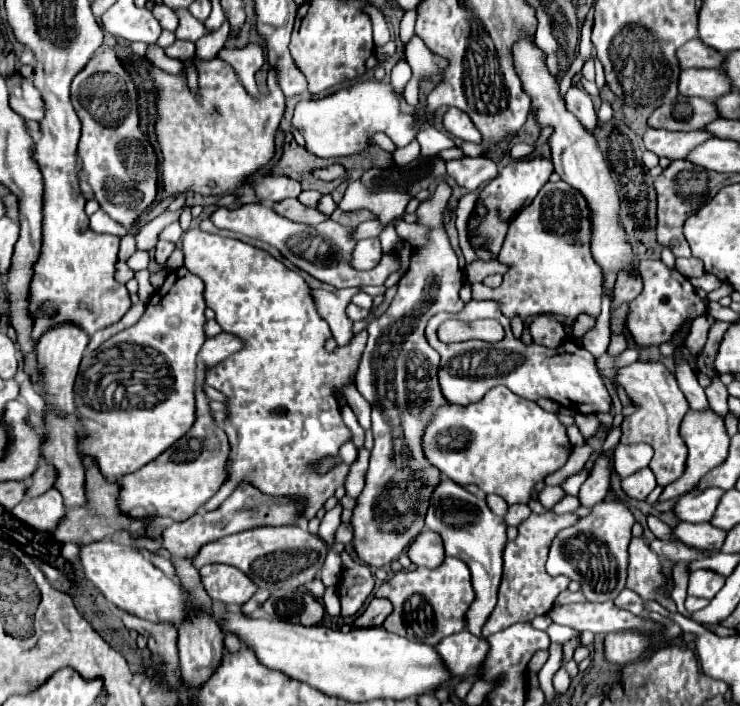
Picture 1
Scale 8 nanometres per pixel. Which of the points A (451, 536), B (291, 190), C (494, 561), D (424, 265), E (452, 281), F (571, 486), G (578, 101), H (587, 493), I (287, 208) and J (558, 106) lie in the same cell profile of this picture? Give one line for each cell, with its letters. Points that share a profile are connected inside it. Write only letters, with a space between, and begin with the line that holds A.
A C
B
D E
F
G
H
I
J

